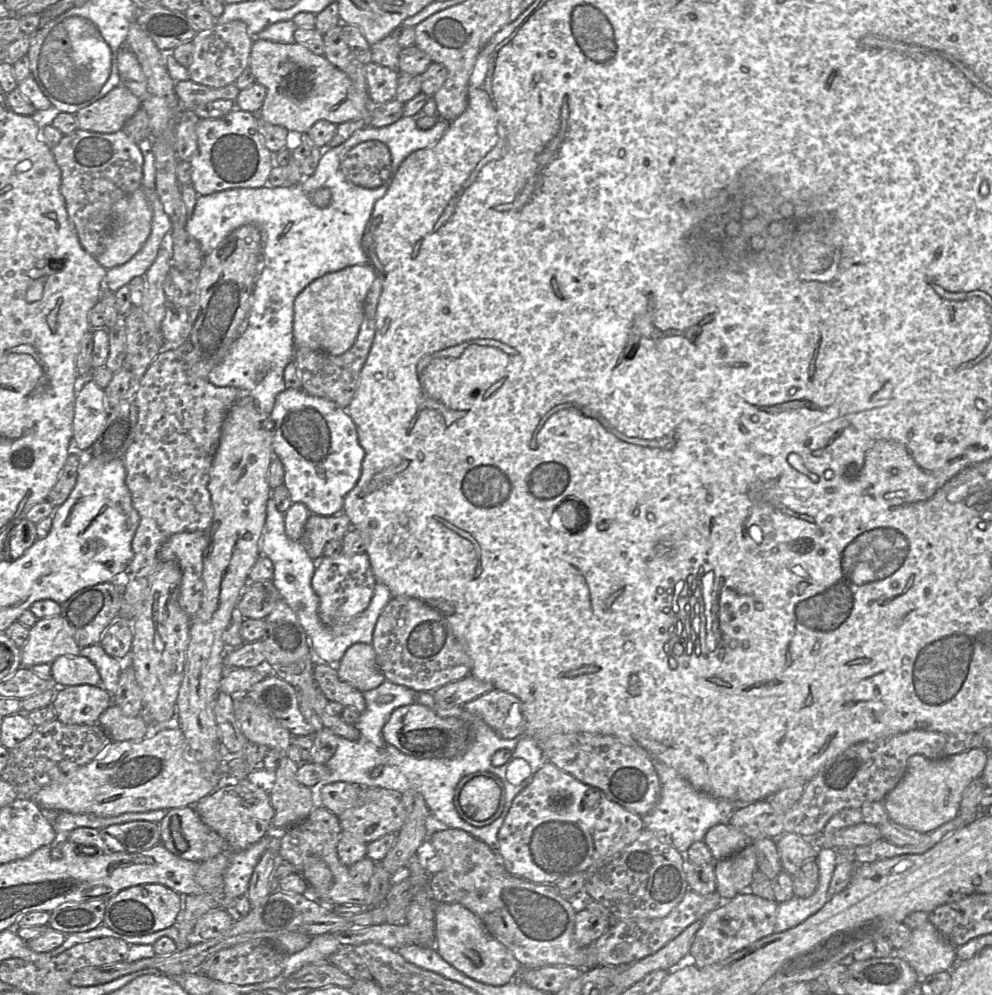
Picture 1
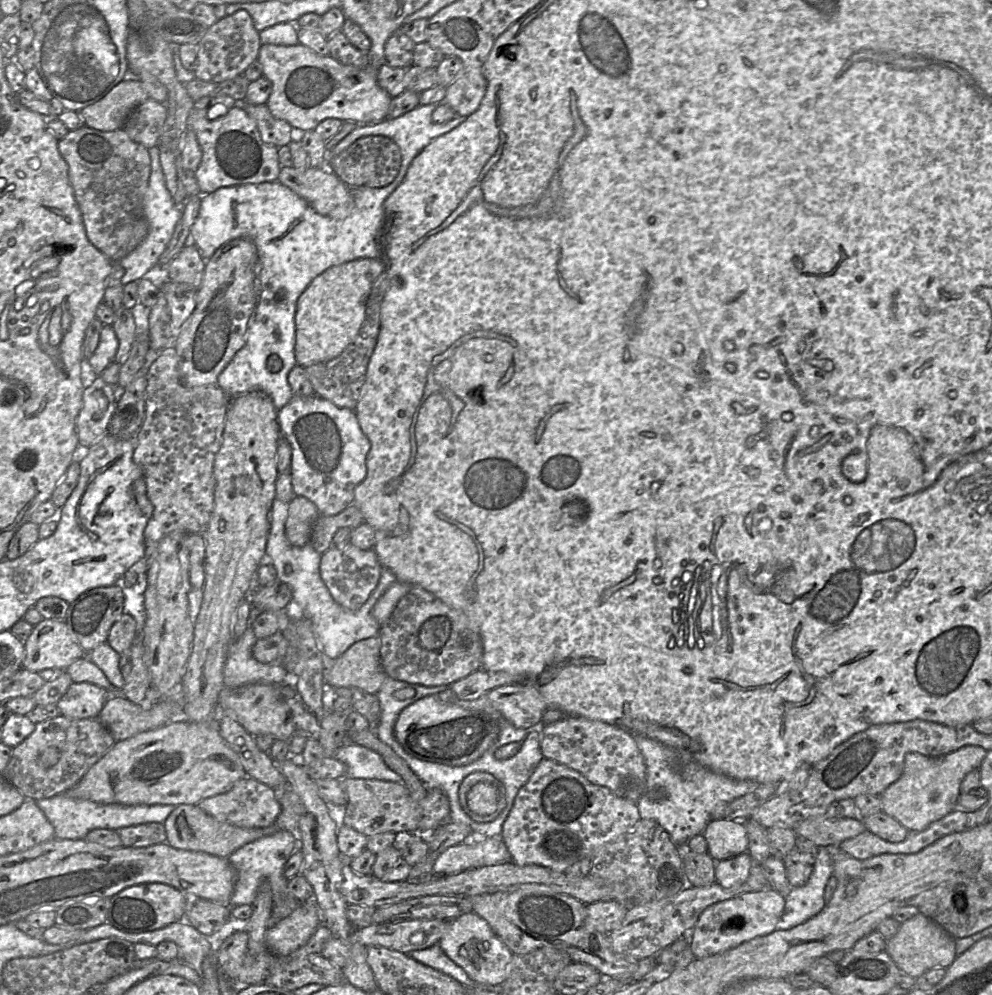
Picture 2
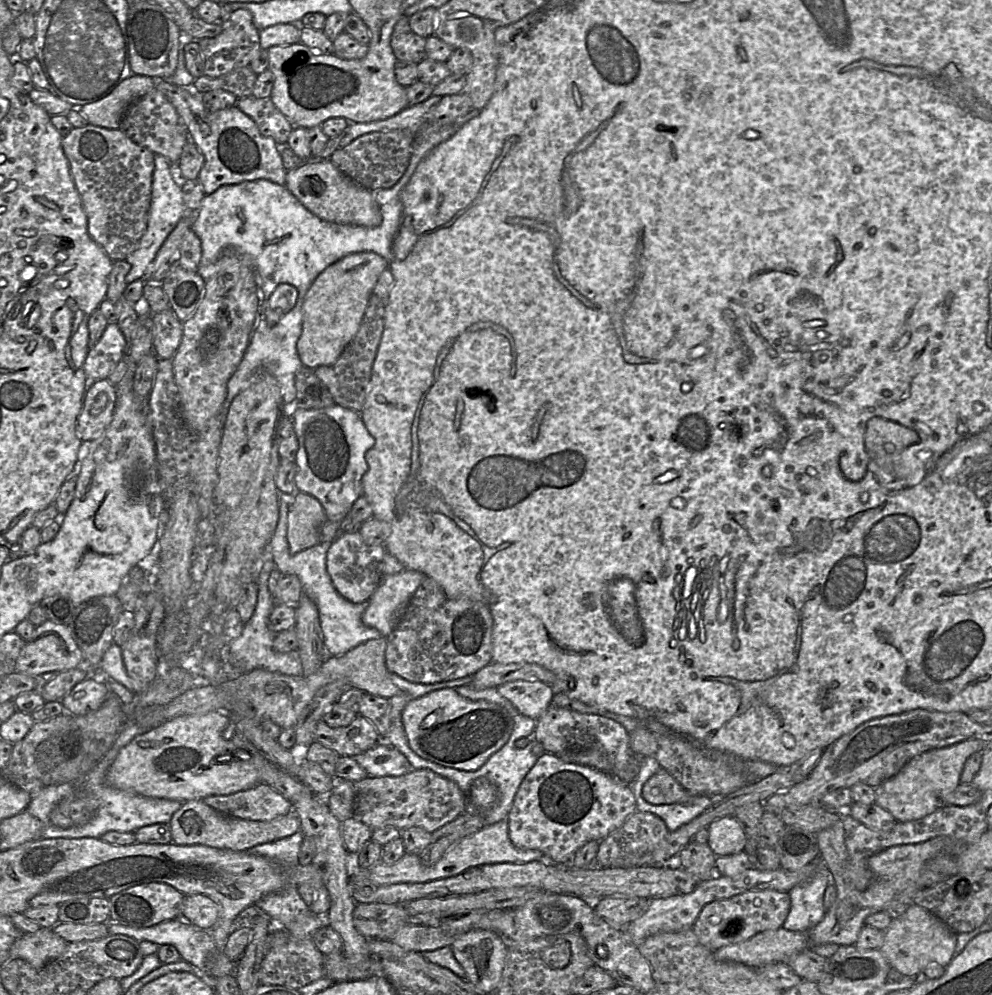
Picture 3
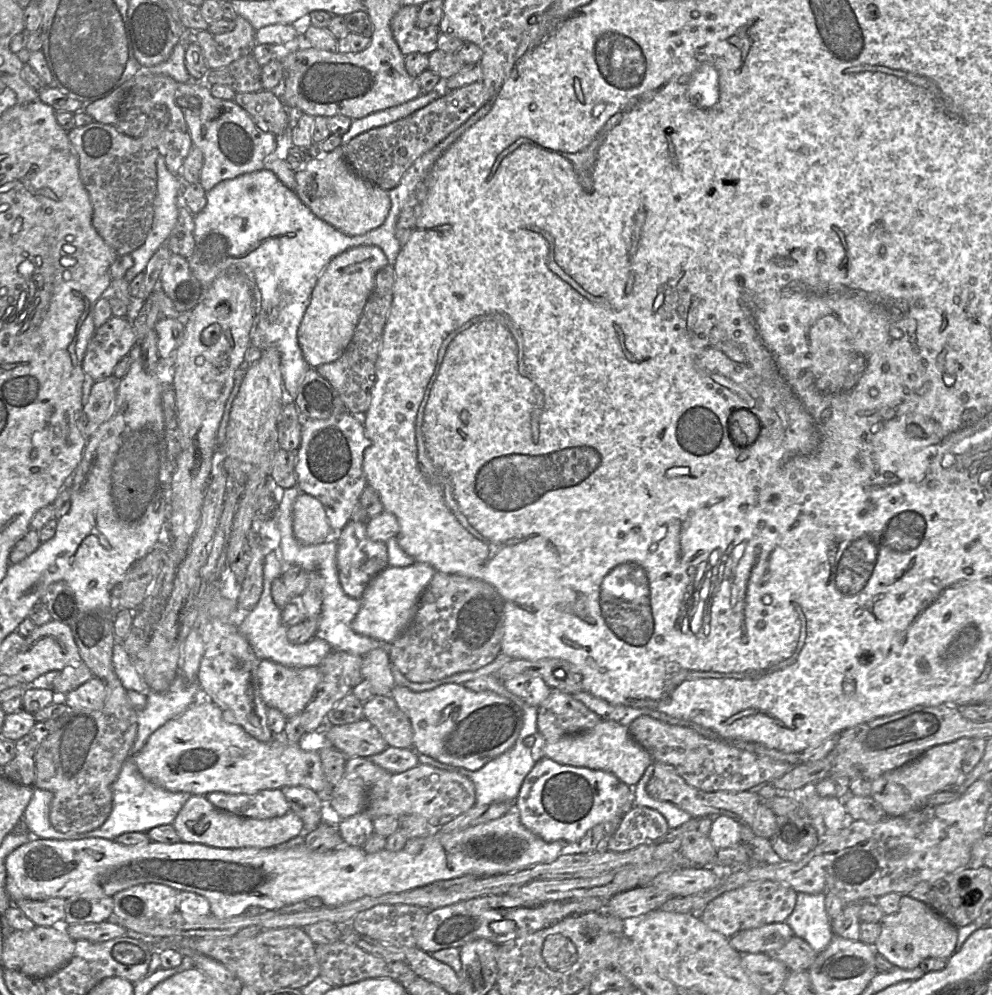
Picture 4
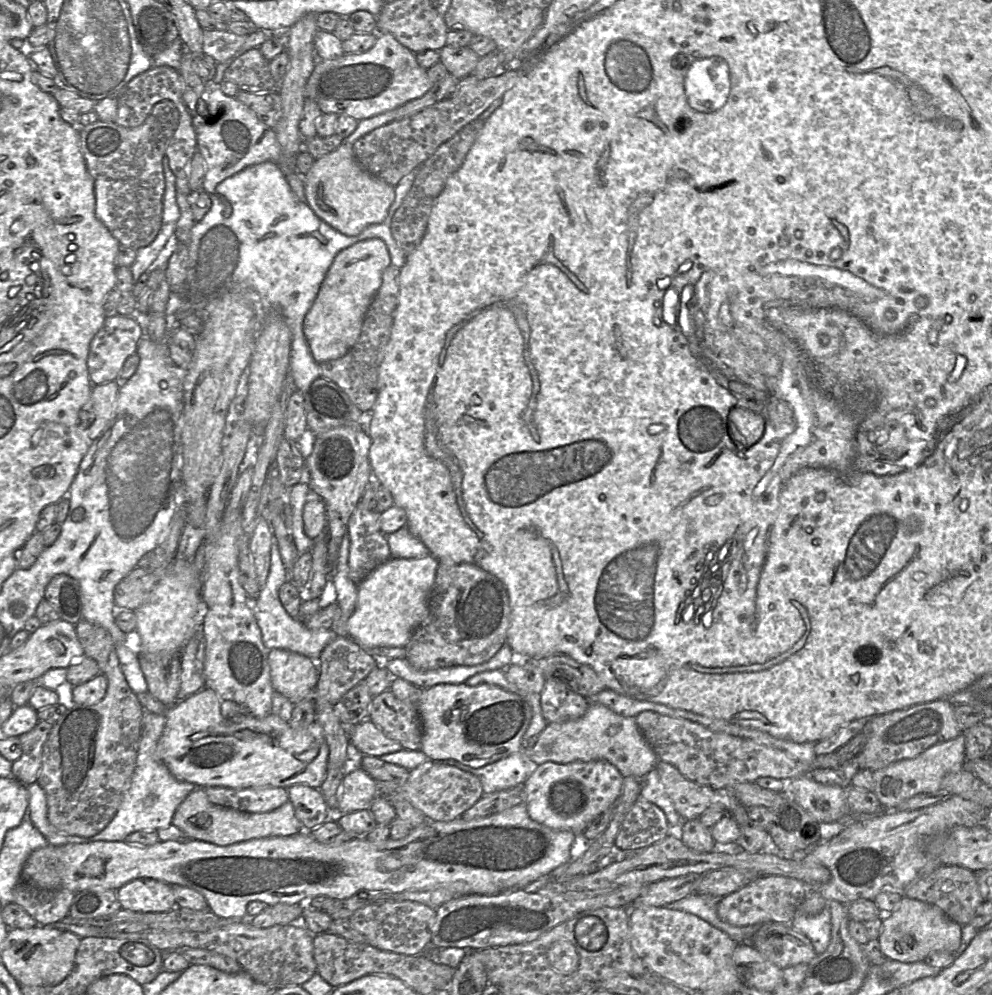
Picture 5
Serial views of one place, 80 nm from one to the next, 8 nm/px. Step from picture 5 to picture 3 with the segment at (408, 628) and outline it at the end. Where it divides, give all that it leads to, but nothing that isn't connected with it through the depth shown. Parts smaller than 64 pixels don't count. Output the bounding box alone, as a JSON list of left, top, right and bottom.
[362,570,425,638]

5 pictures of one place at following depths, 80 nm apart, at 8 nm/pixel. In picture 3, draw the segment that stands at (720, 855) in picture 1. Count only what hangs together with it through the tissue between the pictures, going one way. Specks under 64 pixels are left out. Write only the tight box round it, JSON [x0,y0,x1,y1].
[708,816,746,856]

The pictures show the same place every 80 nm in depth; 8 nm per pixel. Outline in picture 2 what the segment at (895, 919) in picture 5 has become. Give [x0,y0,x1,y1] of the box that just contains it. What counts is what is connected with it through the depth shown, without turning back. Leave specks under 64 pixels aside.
[885,913,956,978]

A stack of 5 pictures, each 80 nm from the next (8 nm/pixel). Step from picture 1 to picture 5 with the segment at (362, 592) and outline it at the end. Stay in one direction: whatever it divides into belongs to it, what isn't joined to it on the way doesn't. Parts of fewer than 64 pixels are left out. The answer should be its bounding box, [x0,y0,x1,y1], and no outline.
[348,505,390,584]

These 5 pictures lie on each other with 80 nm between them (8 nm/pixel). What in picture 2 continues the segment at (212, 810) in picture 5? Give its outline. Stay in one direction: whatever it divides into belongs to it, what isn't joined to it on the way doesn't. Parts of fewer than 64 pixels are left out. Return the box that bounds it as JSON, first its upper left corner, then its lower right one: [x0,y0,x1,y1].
[163,804,279,858]

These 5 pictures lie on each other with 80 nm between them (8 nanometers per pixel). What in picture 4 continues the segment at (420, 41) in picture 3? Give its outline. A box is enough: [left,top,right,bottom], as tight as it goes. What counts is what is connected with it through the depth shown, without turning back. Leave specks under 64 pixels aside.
[390,6,441,56]

